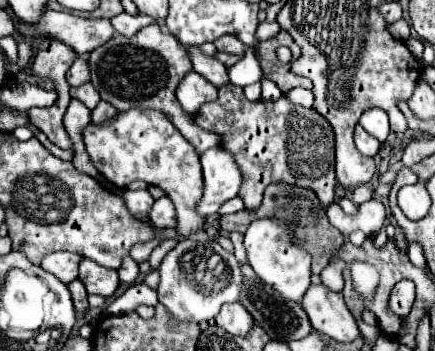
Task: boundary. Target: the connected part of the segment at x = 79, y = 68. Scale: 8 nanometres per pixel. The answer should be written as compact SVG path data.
M77 57L75 63L71 65L71 69L67 71L67 83L71 87L81 87L87 81L89 81L89 65L83 57Z

